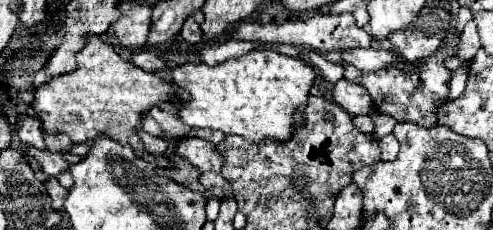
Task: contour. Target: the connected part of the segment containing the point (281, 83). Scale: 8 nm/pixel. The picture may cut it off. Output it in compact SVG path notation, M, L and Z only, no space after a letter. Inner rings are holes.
M254 48L216 66L172 66L172 80L176 86L190 92L190 100L178 110L178 116L184 124L194 128L212 128L224 134L238 134L250 142L258 142L262 138L274 138L282 142L292 138L292 114L306 106L308 90L314 78L316 72L312 66L304 64L300 58L280 54L272 48Z

